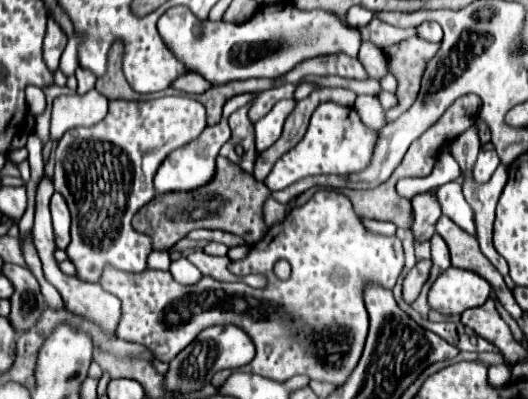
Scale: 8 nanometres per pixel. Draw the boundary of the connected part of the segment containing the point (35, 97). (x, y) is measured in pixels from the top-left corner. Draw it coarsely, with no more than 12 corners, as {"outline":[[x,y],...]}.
{"outline":[[38,86],[26,88],[26,104],[34,116],[46,108],[44,92]]}

